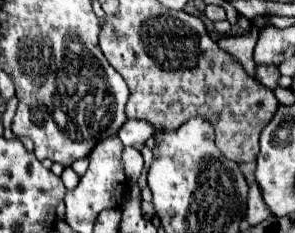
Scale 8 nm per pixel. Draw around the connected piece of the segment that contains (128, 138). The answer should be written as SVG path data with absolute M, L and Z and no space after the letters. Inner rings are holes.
M129 118L121 130L119 130L119 140L125 144L125 146L143 146L147 142L149 136L155 134L155 126L151 126L151 122L147 120L141 120L141 118Z

